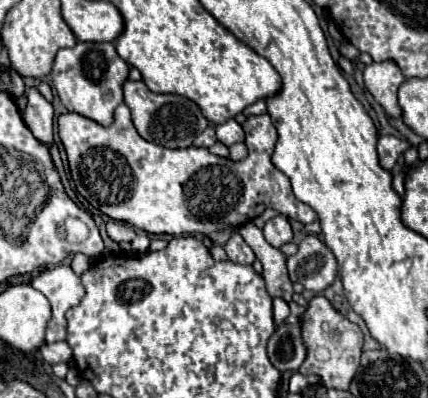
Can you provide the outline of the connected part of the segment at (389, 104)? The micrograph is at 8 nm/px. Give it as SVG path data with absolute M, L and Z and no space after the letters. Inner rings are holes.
M393 60L367 66L363 80L367 90L375 96L375 100L385 108L389 116L401 116L401 110L397 106L397 88L405 80L405 76Z

